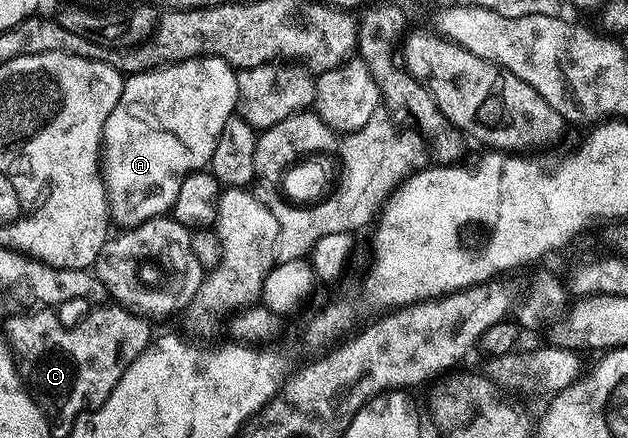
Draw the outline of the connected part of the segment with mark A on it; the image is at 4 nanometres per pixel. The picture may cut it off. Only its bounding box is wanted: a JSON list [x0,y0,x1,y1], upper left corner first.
[100,57,238,227]

